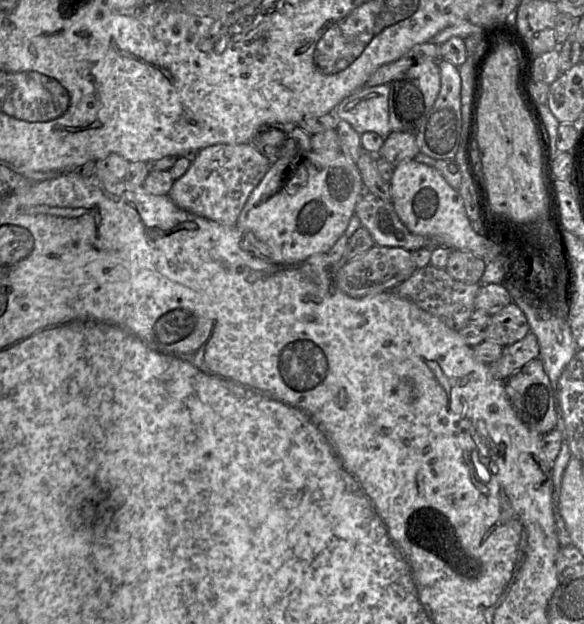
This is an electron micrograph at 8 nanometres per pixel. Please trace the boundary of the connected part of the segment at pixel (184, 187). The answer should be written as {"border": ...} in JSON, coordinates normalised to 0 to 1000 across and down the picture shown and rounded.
{"border":[[[432,229],[368,231],[330,248],[322,272],[298,288],[288,316],[307,333],[382,362],[404,361],[428,309],[445,293],[464,261]]]}

